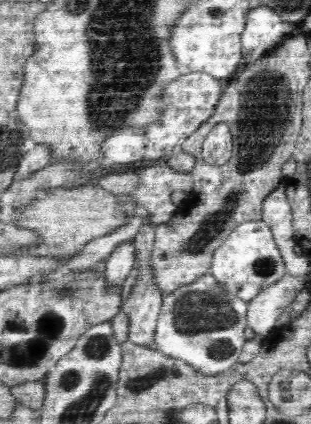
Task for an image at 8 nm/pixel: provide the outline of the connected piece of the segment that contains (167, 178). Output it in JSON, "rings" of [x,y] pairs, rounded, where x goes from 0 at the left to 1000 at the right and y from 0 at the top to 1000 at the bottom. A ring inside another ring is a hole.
{"rings":[[[537,384],[453,396],[441,420],[447,436],[421,460],[473,493],[492,528],[534,526],[566,502],[569,488],[550,476],[563,450],[614,450],[624,439],[614,408],[576,406]]]}

